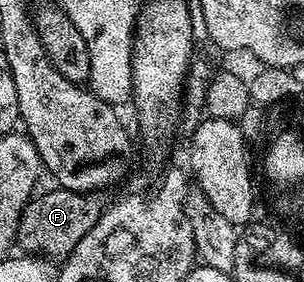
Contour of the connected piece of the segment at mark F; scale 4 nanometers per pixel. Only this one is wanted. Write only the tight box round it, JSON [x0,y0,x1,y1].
[16,187,107,261]

